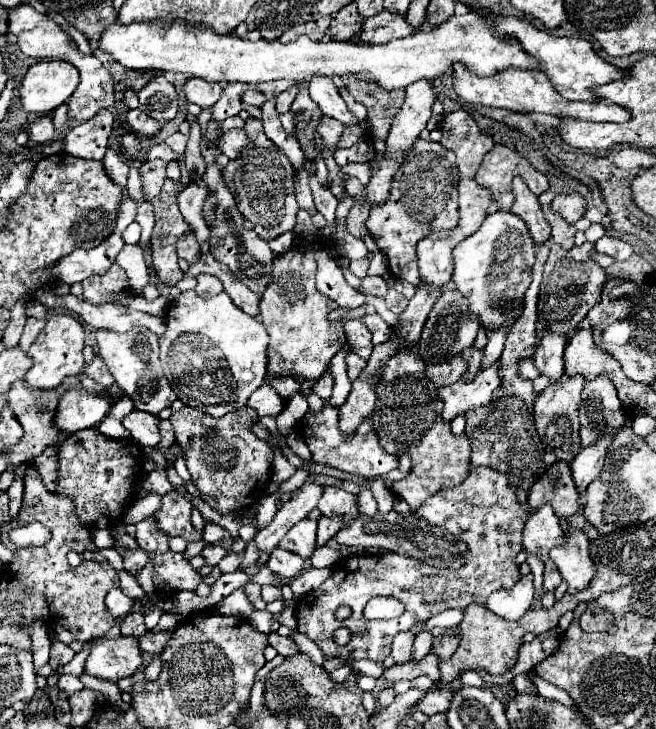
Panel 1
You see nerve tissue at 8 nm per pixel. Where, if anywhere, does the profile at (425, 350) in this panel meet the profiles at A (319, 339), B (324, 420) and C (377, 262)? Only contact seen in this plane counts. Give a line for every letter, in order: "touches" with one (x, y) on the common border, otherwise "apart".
A: apart
B: apart
C: apart

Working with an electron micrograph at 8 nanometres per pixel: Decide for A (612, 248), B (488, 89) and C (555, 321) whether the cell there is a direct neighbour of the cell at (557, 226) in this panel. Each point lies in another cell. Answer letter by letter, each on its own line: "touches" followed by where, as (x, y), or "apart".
A: apart
B: apart
C: touches (563, 246)

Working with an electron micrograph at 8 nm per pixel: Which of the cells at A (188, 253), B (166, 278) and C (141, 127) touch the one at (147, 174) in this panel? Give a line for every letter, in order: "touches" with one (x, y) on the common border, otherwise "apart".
A: apart
B: touches (160, 191)
C: apart

